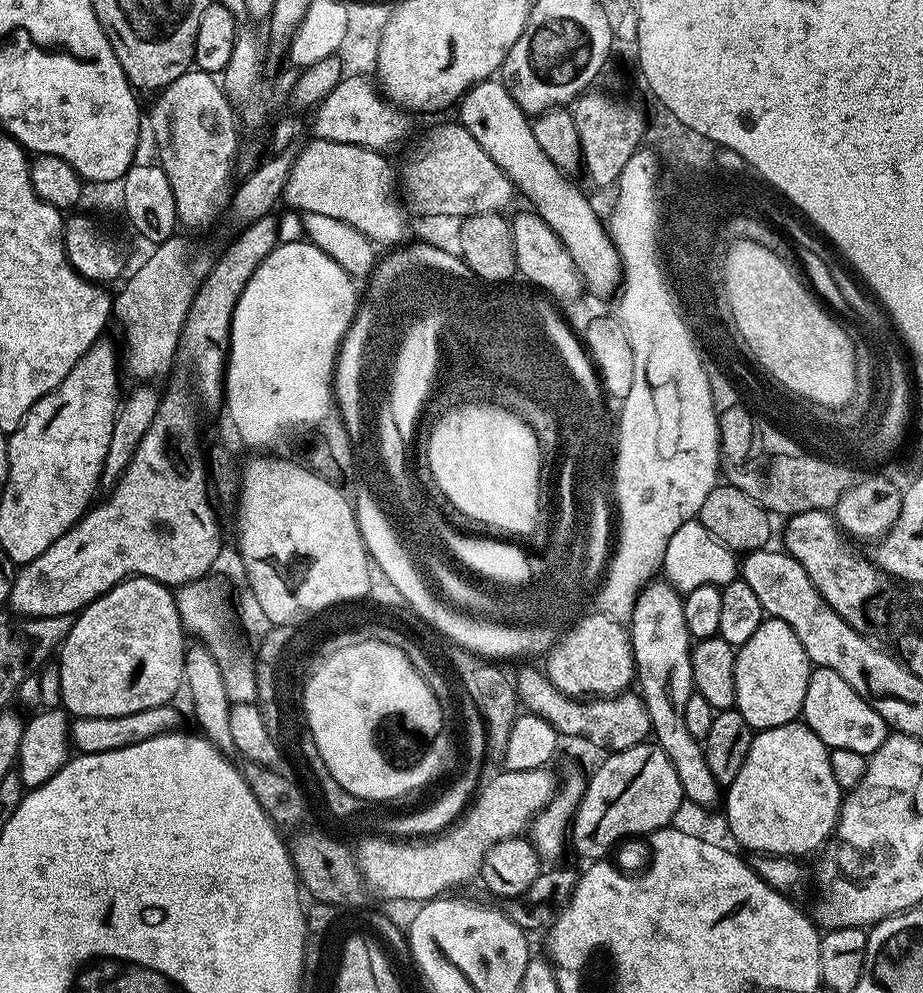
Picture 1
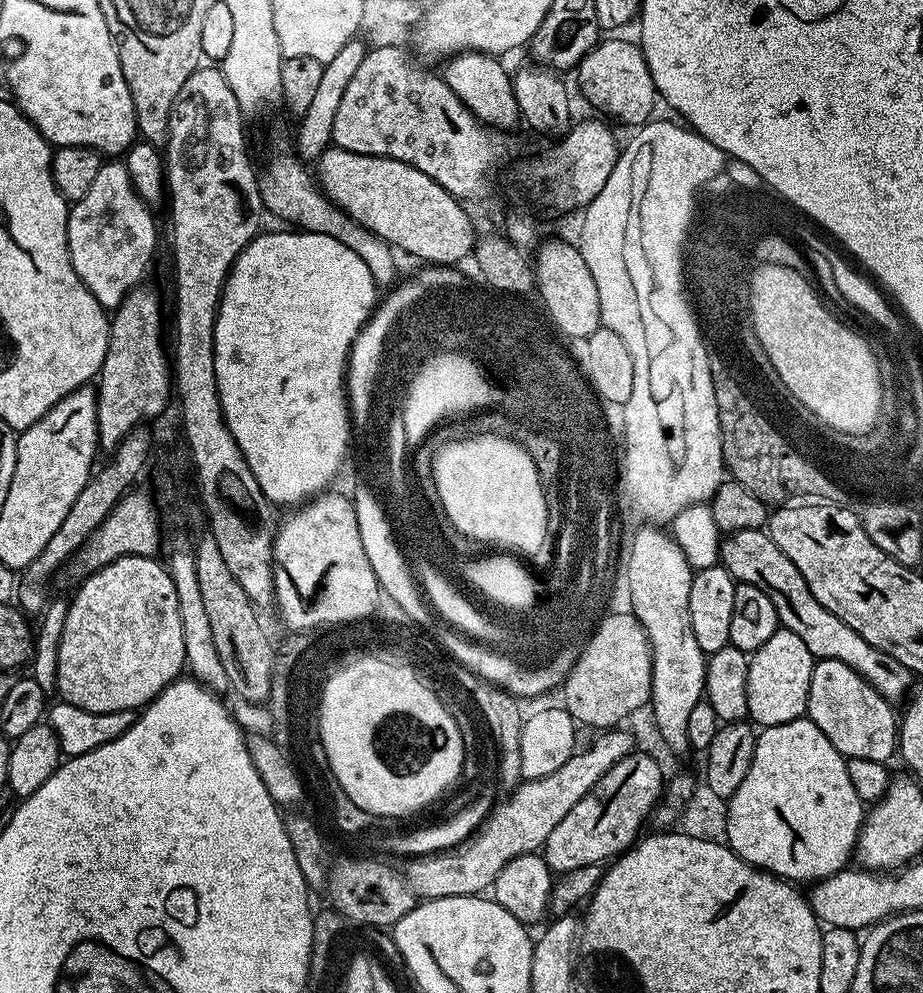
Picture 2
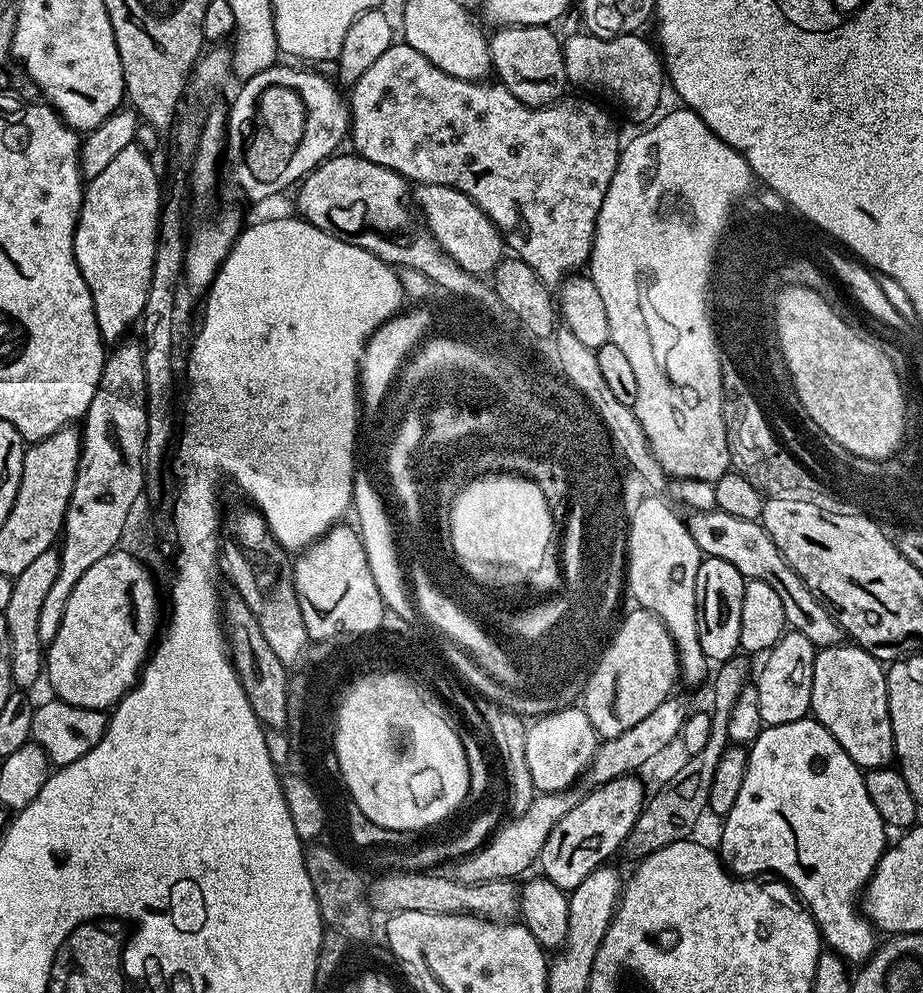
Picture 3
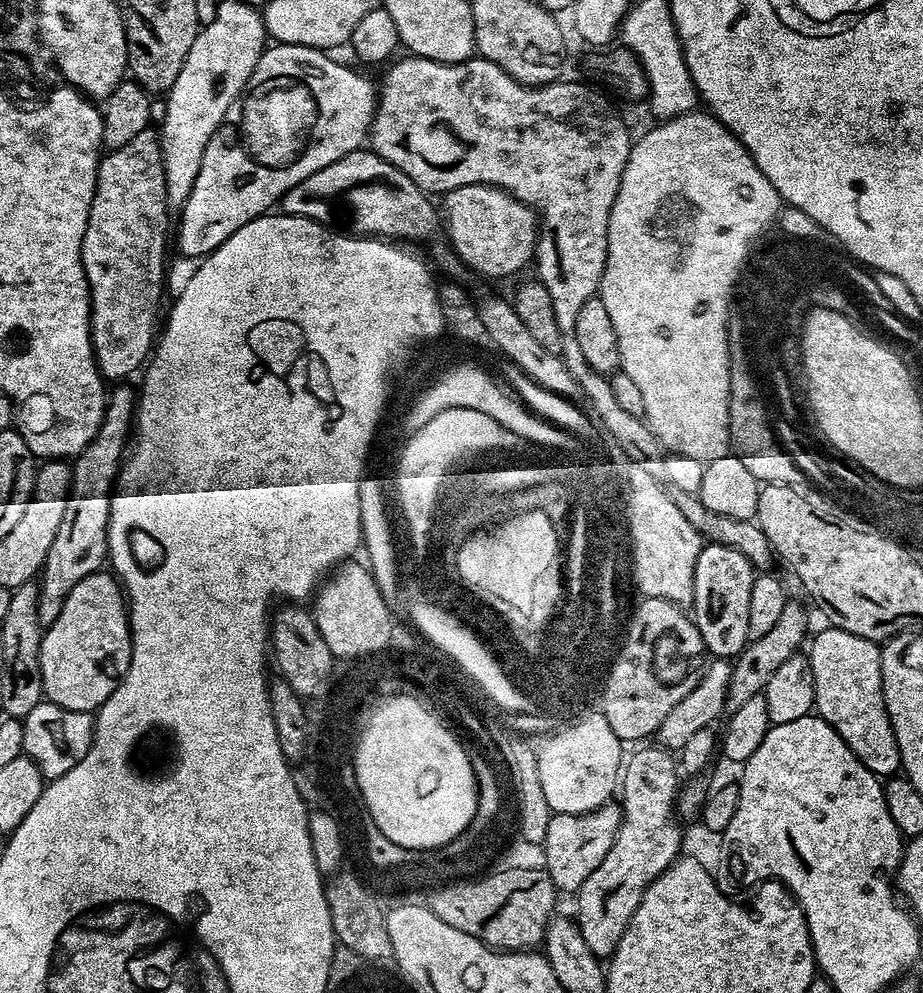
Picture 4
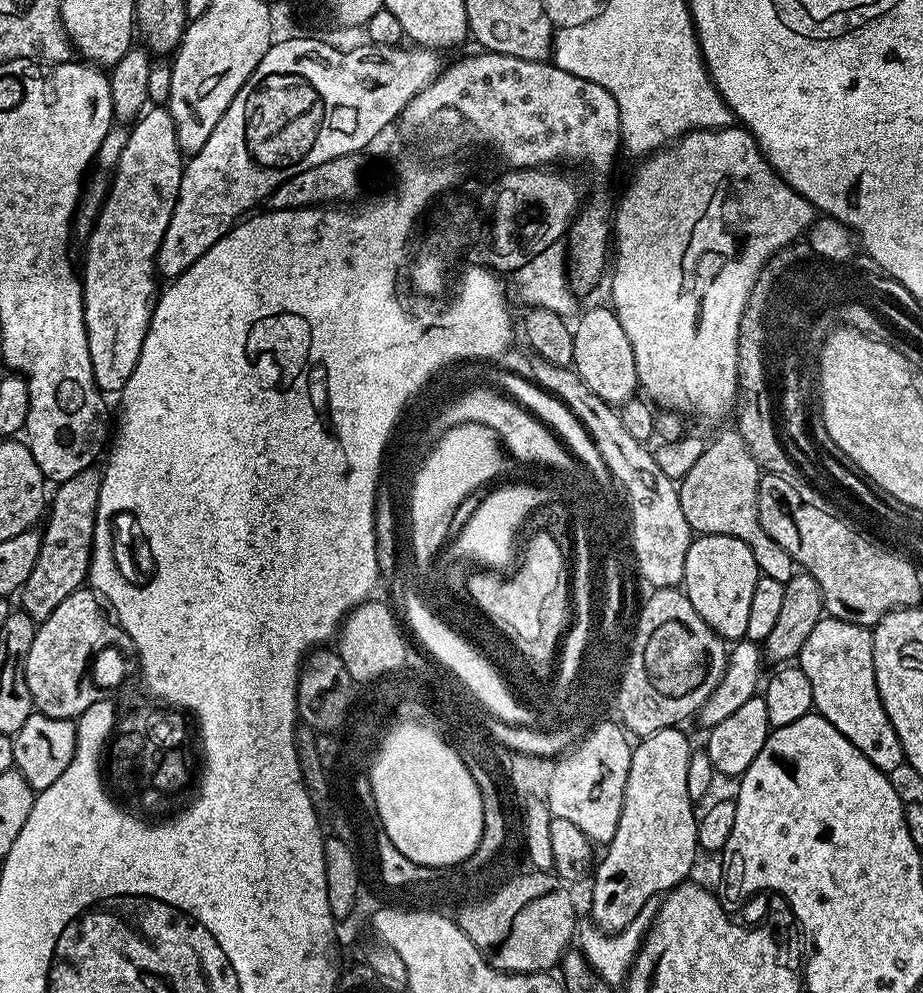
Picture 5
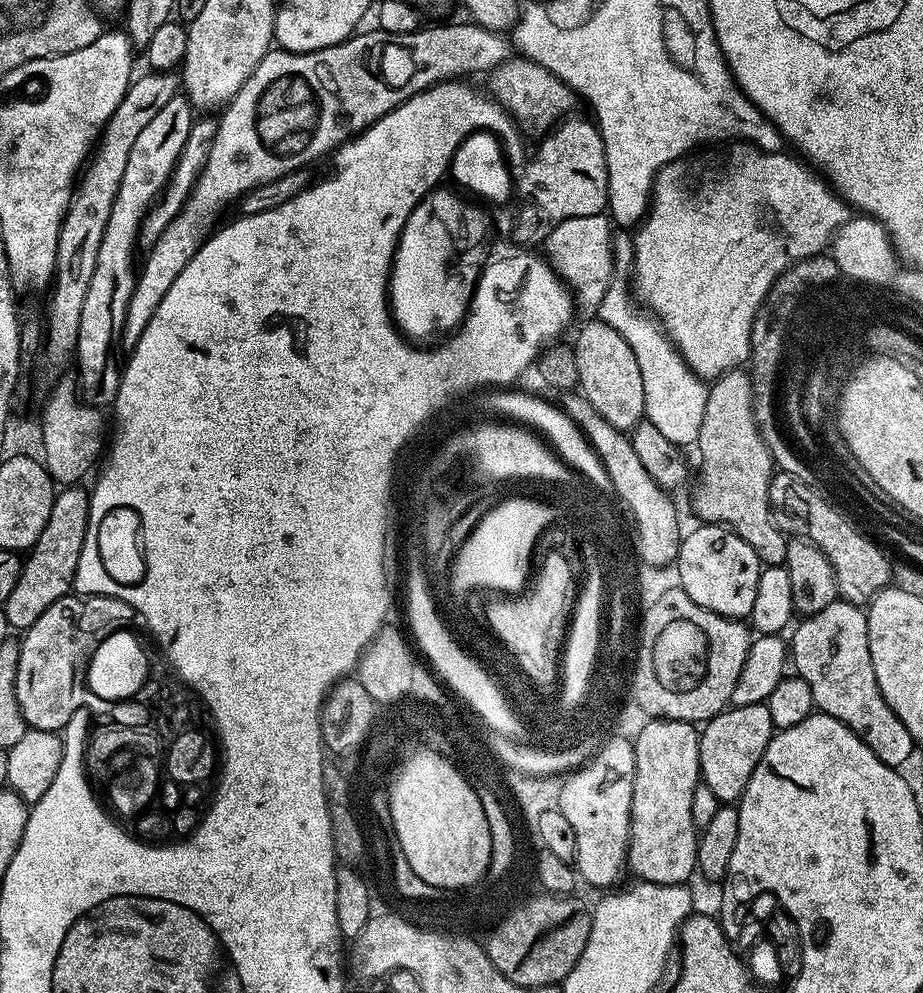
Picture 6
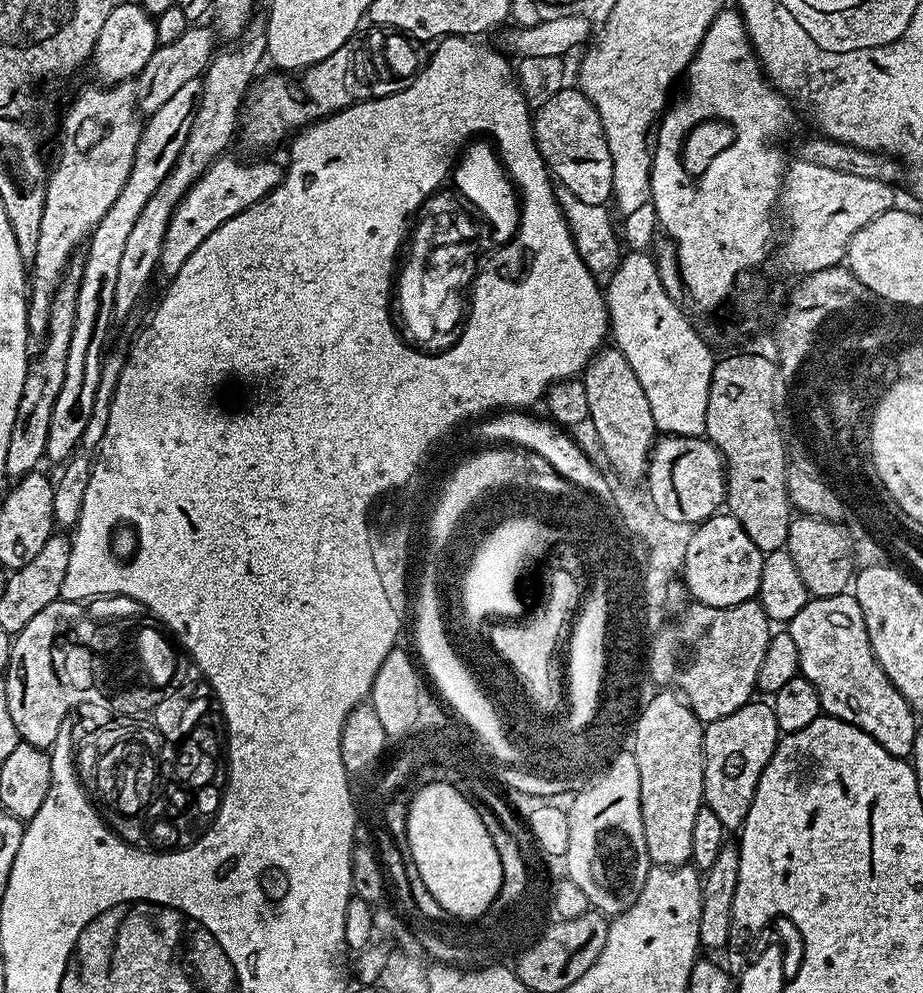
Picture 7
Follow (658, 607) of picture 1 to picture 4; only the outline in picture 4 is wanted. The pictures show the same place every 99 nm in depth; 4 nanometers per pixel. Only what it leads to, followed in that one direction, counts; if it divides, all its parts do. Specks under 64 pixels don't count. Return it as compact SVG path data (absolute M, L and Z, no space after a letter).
M636 466L626 476L629 492L629 530L631 532L631 579L637 589L640 587L641 597L653 596L671 600L673 604L681 606L691 605L694 594L694 566L698 562L702 537L698 530L694 530L694 526L690 526L690 522L686 522L682 510L678 510L678 506L670 502L667 487L655 475L652 477L650 473L643 472L644 470L643 467Z

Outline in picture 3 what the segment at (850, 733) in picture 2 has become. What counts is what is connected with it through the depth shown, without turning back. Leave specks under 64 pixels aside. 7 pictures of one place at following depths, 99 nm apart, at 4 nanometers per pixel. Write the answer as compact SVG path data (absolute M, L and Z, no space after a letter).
M841 642L817 651L810 712L861 770L887 768L893 763L896 744L892 740L886 668L859 644Z

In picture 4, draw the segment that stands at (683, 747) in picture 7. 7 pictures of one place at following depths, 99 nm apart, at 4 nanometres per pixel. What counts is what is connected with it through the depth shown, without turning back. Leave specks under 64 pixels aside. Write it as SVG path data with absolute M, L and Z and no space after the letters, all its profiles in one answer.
M648 746L637 747L640 749L629 760L627 757L622 768L622 783L618 788L622 815L618 834L598 870L582 882L574 896L576 925L582 930L586 946L601 958L611 957L618 942L622 942L622 934L634 918L650 882L662 875L682 852L682 824L674 811L678 793L677 761L663 746L644 747Z

